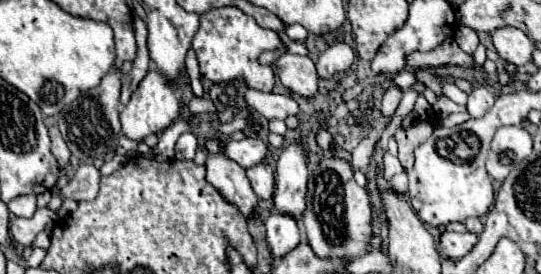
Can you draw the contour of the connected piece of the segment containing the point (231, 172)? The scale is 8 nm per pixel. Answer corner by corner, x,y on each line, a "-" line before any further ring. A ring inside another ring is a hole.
207,139
205,149
207,149
205,179
231,205
235,205
245,219
257,217
257,213
255,213
257,211
257,195
253,193
253,189
245,177
245,169
225,155
223,143
219,139

